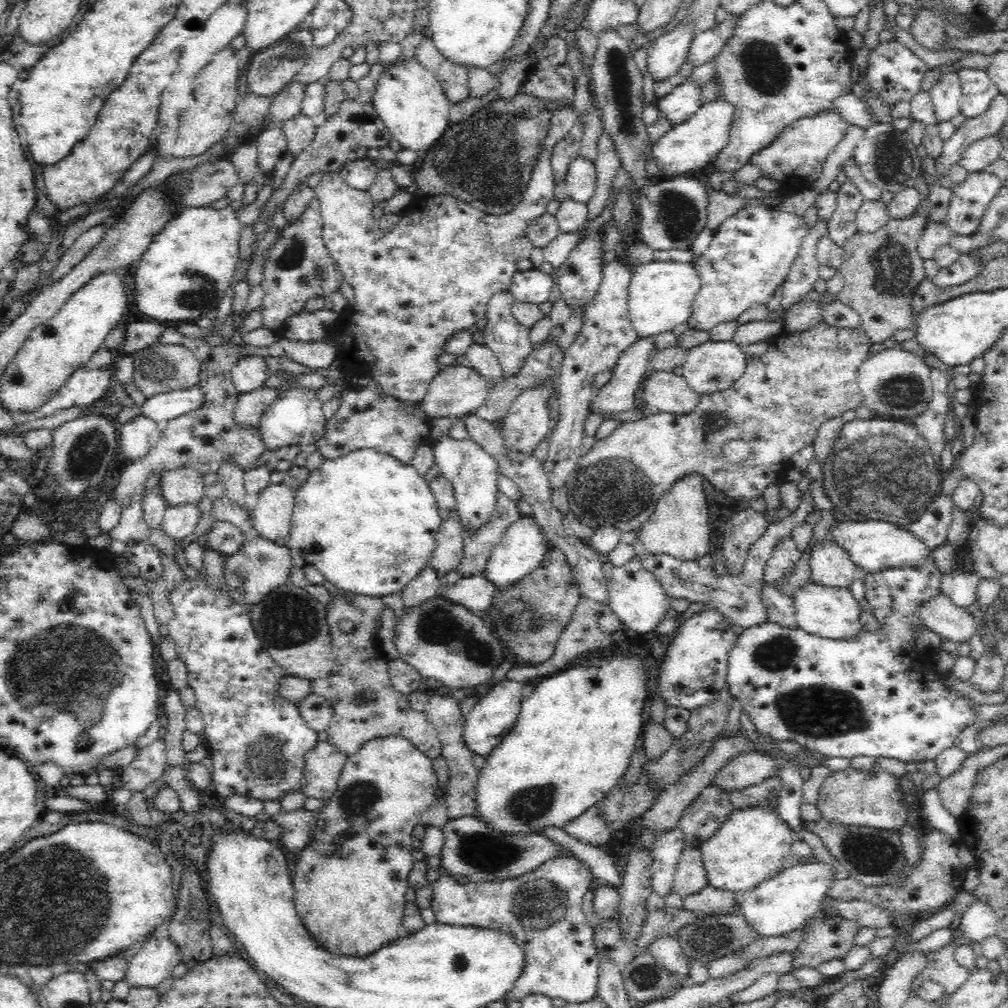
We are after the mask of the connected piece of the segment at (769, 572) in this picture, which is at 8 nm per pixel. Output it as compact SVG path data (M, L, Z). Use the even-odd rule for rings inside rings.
M790 535L780 541L764 570L766 586L786 592L787 585L784 580L793 576L794 566L802 559L802 555L803 553L798 550Z

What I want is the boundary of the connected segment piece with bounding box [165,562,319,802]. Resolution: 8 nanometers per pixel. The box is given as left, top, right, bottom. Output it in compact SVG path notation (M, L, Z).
M204 562L195 569L194 576L182 572L178 584L166 589L166 599L174 613L167 628L178 653L177 659L184 663L187 686L194 692L195 708L204 722L200 734L208 742L207 754L213 764L212 784L220 798L241 796L246 800L280 801L306 786L306 755L318 744L318 732L308 725L298 702L282 693L286 671L262 649L251 621L250 607L229 596L225 579L215 588Z

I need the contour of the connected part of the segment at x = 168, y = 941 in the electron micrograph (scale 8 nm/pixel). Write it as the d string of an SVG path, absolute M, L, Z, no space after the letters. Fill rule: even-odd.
M170 935L164 938L147 938L135 947L135 955L129 960L126 979L130 981L130 986L156 986L170 977L180 962L182 951Z

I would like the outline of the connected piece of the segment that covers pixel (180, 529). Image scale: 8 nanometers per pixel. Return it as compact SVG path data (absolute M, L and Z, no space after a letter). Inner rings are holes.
M187 502L179 505L170 503L164 514L163 521L160 526L168 534L172 535L174 540L182 540L188 534L194 534L198 524L200 524L200 502Z

